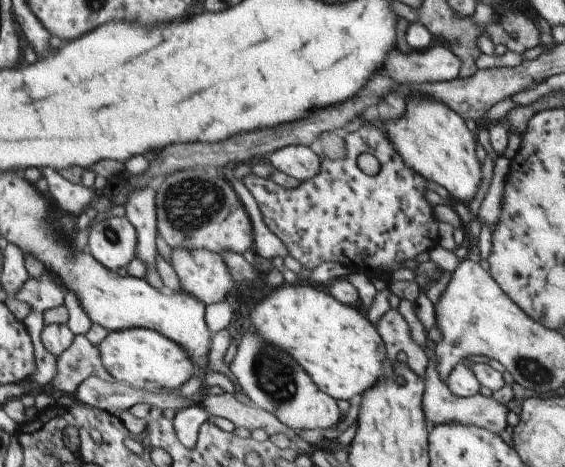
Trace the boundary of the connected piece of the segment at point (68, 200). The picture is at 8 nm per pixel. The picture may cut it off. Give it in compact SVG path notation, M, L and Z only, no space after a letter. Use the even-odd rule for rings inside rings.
M50 167L40 169L42 175L46 175L50 183L50 193L58 208L68 214L80 214L82 210L92 207L94 199L98 193L82 187L82 185L72 185L68 179L64 179L58 171Z

